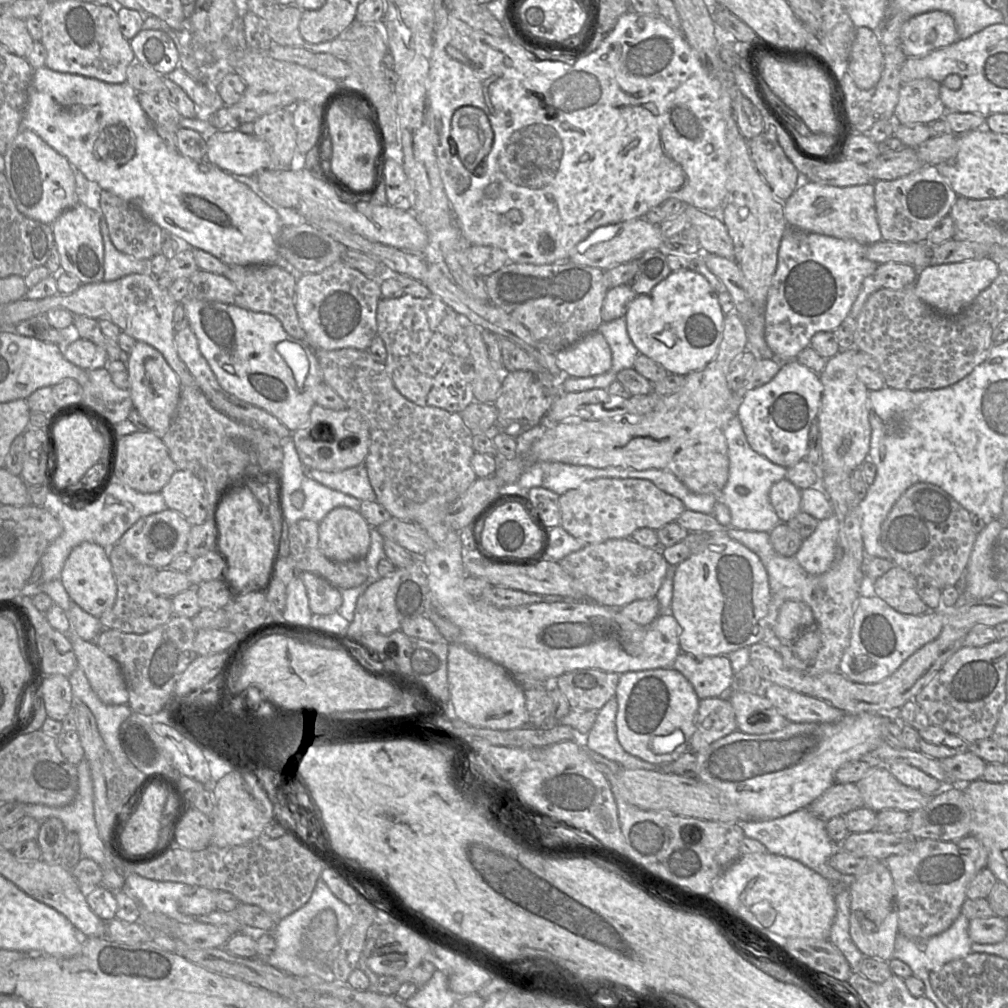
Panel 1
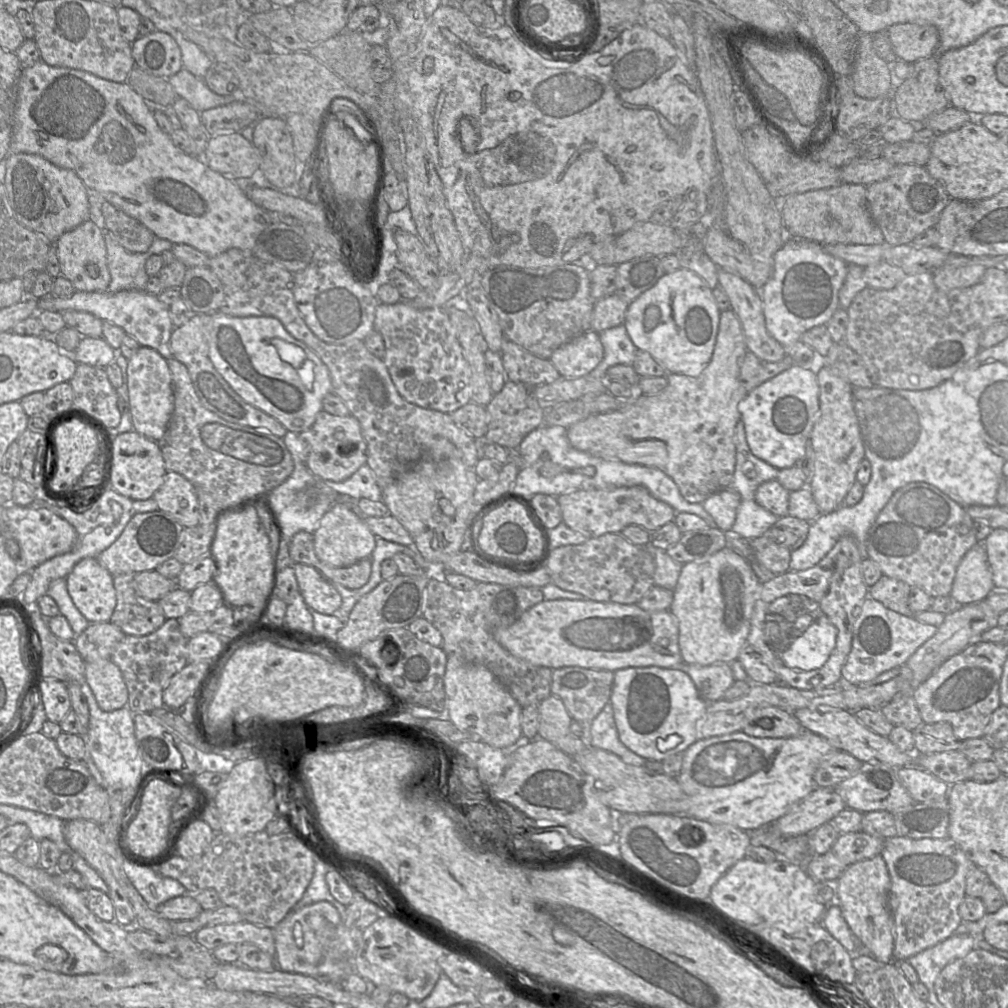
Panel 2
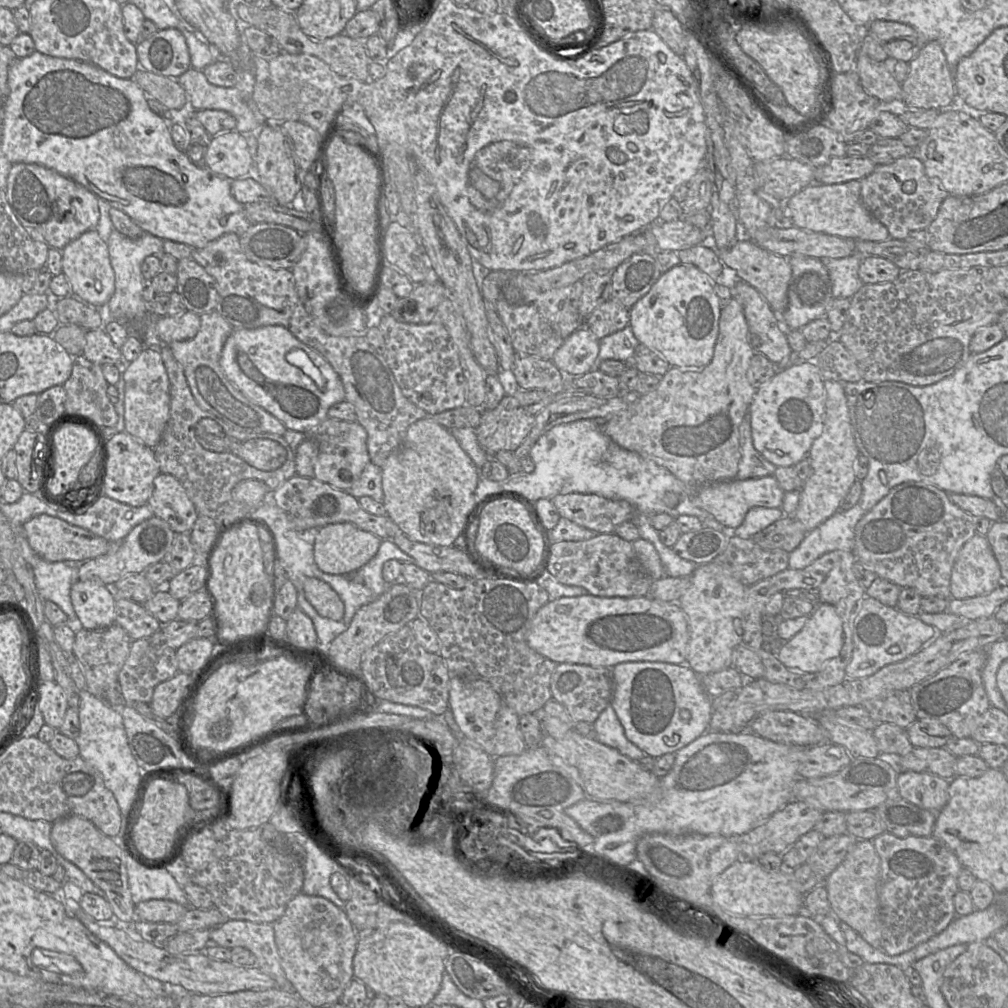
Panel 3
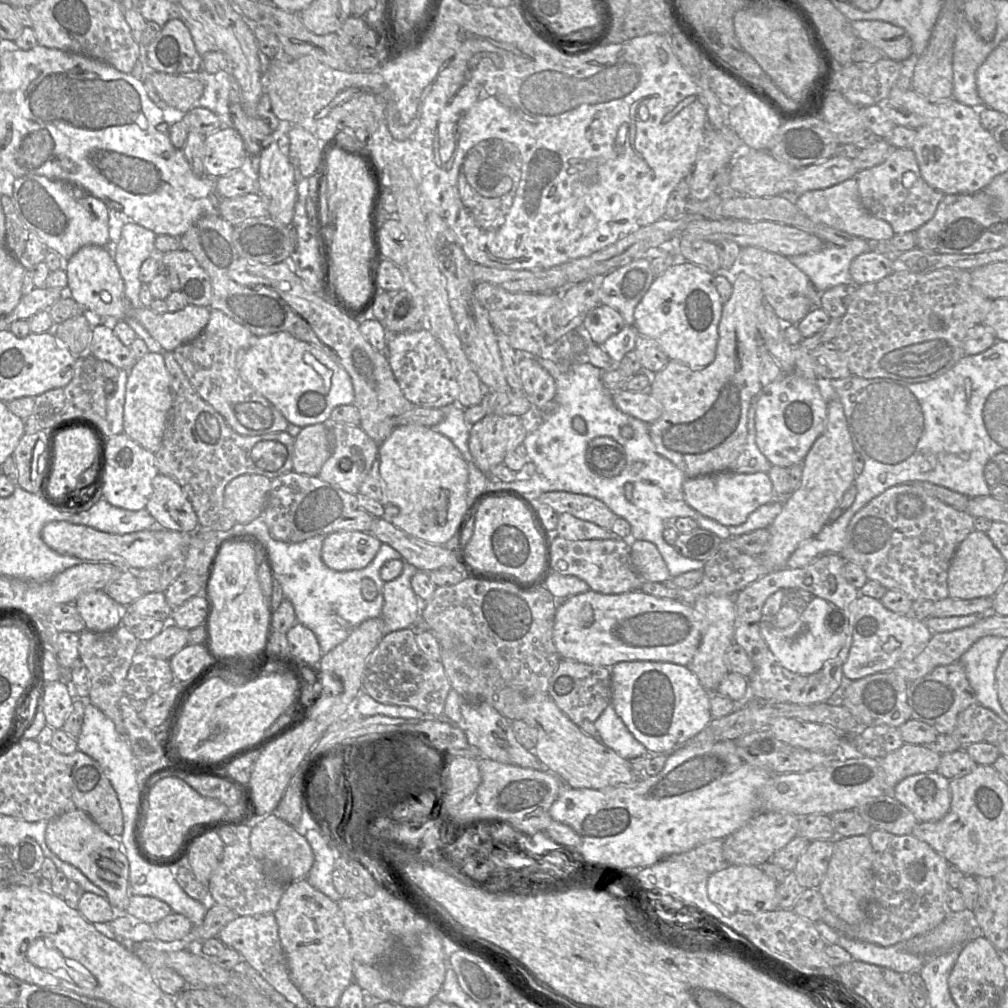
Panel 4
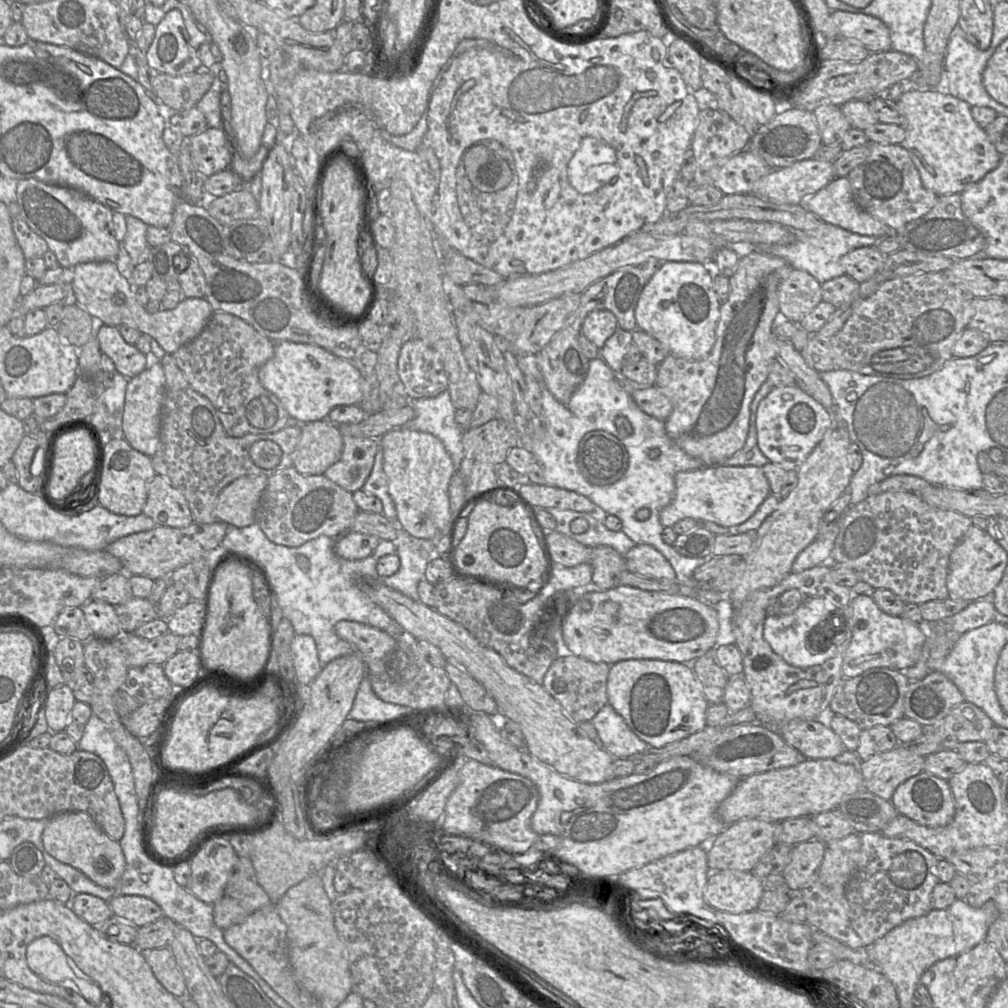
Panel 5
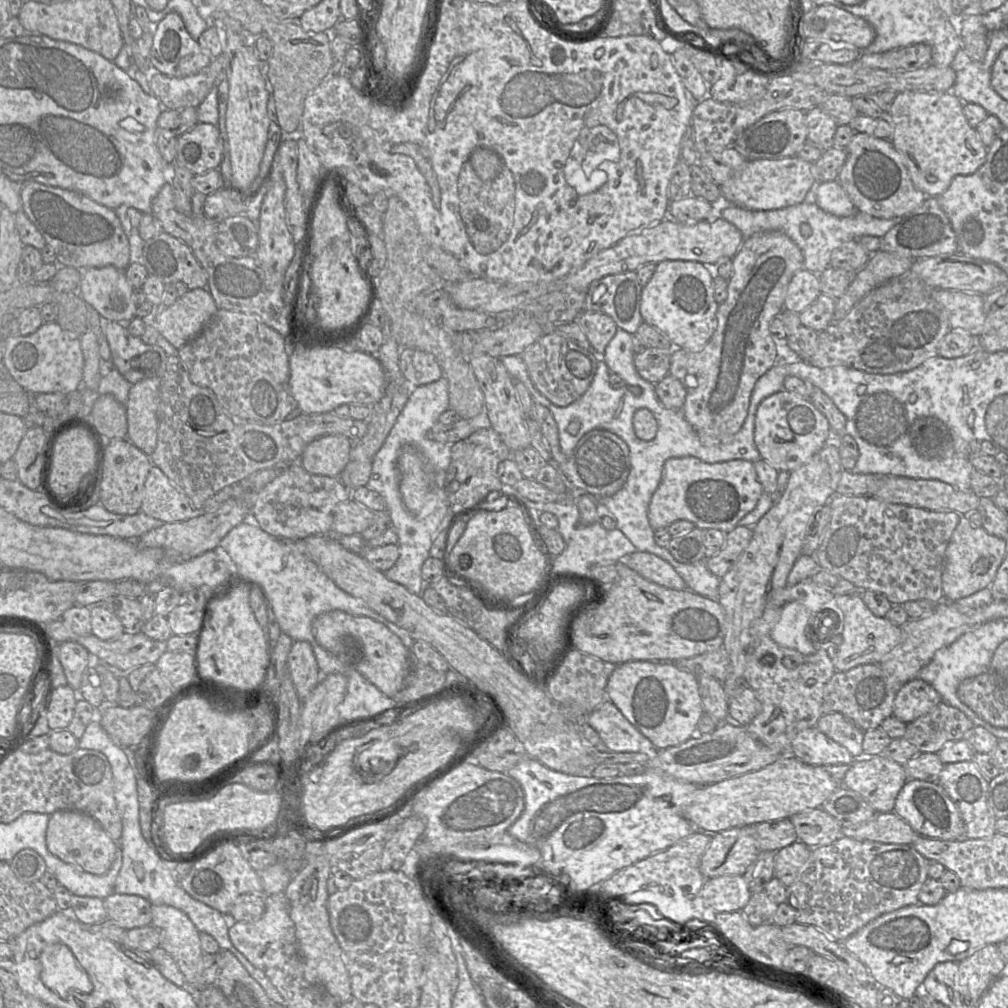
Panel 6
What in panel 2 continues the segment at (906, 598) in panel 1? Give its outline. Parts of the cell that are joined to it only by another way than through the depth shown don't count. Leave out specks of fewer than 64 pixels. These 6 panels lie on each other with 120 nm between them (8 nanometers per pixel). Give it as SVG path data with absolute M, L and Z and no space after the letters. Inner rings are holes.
M883 574L873 586L869 587L868 597L899 614L914 617L915 613L908 604L910 590L911 587L907 583Z

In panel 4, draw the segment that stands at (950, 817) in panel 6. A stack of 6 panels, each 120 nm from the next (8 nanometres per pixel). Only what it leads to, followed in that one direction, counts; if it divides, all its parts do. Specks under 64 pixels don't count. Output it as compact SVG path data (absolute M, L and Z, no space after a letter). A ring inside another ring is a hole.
M937 772L908 776L891 794L914 814L918 822L940 820L951 807L950 781Z

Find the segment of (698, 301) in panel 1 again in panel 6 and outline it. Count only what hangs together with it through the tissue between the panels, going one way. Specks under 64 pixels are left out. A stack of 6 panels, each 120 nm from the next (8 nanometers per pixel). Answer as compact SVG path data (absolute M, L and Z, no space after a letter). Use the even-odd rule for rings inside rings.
M665 260L658 263L650 281L642 289L640 313L643 321L663 333L674 348L701 351L718 325L720 304L714 298L713 280L700 262Z

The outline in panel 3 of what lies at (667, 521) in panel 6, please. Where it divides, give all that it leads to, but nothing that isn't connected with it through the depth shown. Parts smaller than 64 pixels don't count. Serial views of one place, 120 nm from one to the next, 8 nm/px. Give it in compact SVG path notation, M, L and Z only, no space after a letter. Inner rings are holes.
M774 476L718 481L698 490L693 495L694 505L711 514L719 523L729 529L739 527L746 513L752 507L781 508L785 492Z

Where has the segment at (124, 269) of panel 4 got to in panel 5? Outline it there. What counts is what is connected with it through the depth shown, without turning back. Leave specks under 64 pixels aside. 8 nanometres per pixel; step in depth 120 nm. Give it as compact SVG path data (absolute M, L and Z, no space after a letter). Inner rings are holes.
M127 215L126 226L122 249L128 255L128 268L124 270L124 277L131 281L133 269L147 260L150 247L146 239L147 224L134 216Z

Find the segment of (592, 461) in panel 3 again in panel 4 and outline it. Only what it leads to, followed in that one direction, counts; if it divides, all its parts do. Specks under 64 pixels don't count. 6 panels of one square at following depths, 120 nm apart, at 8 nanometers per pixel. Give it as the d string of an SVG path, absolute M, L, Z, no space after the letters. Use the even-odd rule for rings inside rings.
M537 358L538 363L554 378L556 383L555 410L545 414L545 409L539 411L530 420L530 431L527 433L522 449L528 461L535 465L535 474L527 480L512 482L493 481L481 472L474 464L469 451L470 425L464 419L464 408L457 403L442 409L444 419L431 428L446 436L463 455L468 466L467 504L474 496L487 487L514 488L530 496L544 492L566 491L583 494L602 501L617 517L625 519L631 526L630 540L644 540L653 543L659 550L672 578L683 573L703 570L704 562L692 560L680 555L663 539L663 531L667 525L681 517L688 517L697 522L702 529L716 534L722 541L738 537L758 529L767 529L782 510L783 501L775 498L771 502L759 506L737 527L725 527L710 520L692 509L684 501L682 486L686 476L668 459L660 456L651 441L649 424L621 412L613 402L613 394L608 391L601 380L602 370L586 360L573 363L558 363L553 358ZM582 418L586 423L586 433L579 434L573 429L572 420ZM624 425L633 428L631 439L621 436L620 429ZM601 436L608 436L617 441L624 449L626 463L619 475L604 478L597 476L586 465L585 454L589 442ZM665 493L674 496L672 501L666 501Z

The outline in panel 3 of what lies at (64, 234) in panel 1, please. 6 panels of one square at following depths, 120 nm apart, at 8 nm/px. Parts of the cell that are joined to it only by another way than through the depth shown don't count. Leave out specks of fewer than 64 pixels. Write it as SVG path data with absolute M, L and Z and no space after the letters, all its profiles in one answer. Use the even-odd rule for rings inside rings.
M97 230L86 231L80 237L67 244L61 253L62 273L66 276L71 286L71 294L95 308L106 308L107 303L115 292L115 273L111 266L107 243L101 239ZM95 283L102 284L101 291L95 288Z

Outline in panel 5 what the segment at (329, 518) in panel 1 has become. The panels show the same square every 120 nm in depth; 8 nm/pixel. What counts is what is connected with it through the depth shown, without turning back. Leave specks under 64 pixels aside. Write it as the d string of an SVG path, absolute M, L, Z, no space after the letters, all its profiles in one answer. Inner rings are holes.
M349 530L335 539L334 551L344 559L364 559L374 551L380 540L373 535Z

